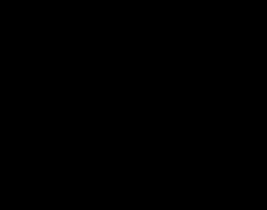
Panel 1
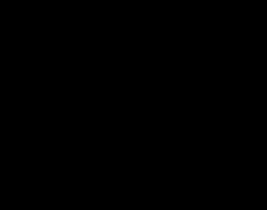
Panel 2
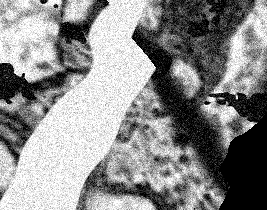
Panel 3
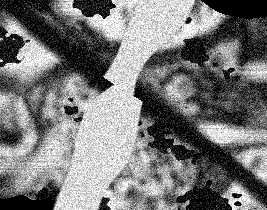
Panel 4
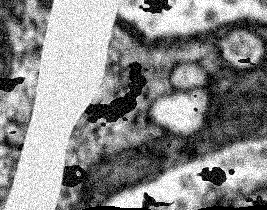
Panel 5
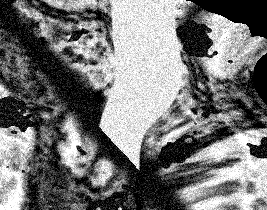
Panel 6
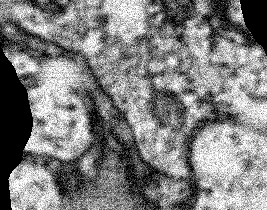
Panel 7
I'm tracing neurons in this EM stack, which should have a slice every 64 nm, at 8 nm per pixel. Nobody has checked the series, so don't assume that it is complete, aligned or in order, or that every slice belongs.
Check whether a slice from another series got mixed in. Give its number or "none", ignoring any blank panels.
7

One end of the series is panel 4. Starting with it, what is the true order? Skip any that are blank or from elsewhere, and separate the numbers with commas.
4, 5, 6, 3

